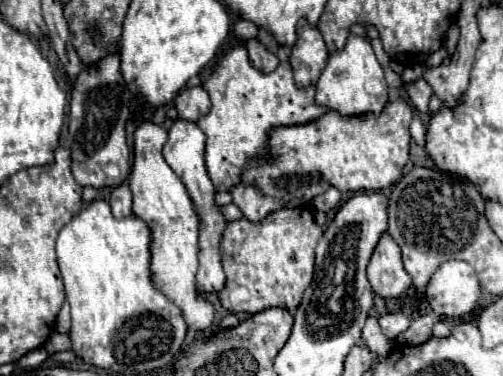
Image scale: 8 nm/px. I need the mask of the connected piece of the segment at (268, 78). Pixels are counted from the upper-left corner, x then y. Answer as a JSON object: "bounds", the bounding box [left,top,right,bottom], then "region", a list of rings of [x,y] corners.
{"bounds":[197,45,327,191],"region":[[[235,45],[215,67],[213,75],[203,83],[209,93],[211,111],[197,121],[197,127],[207,135],[205,163],[217,191],[229,191],[243,171],[247,159],[267,155],[267,131],[279,125],[301,125],[327,113],[327,107],[315,103],[315,85],[297,87],[289,61],[279,63],[271,73],[259,71],[251,65],[247,47]]]}

